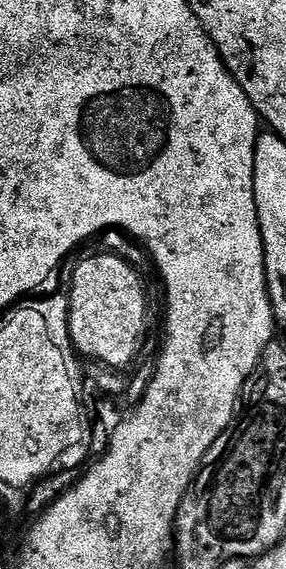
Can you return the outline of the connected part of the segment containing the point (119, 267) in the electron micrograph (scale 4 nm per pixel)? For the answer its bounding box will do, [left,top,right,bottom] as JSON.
[69,252,147,369]

